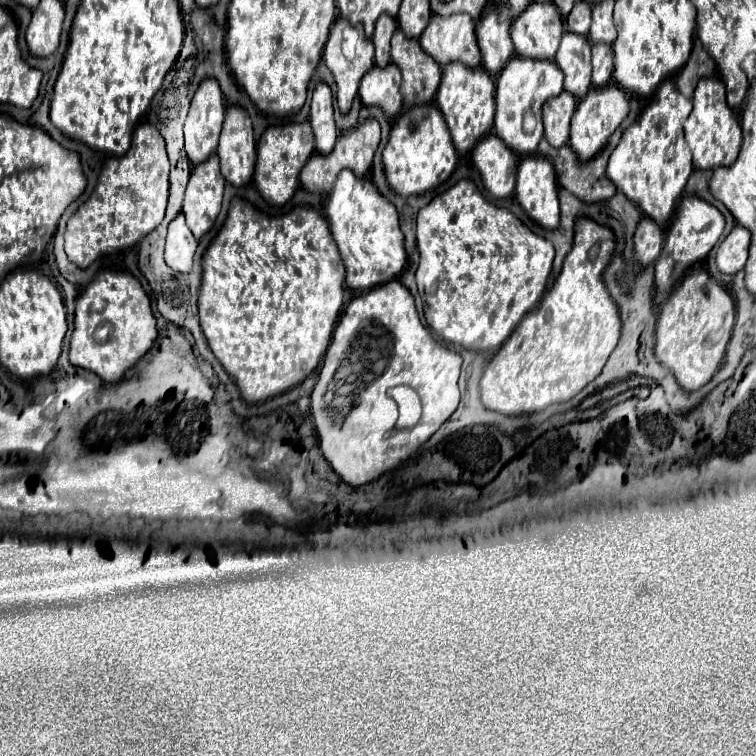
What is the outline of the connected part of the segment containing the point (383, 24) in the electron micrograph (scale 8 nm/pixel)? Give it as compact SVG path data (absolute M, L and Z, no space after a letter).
M380 15L376 21L376 29L372 35L374 47L376 47L376 65L384 67L390 63L390 37L396 31L396 19L390 15Z

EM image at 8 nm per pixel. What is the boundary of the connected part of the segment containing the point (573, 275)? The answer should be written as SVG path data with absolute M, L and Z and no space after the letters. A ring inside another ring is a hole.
M578 217L574 225L574 245L564 259L564 267L558 273L554 285L544 293L542 301L536 309L524 315L524 319L516 325L514 333L506 339L494 359L488 363L482 379L480 393L482 403L498 411L502 415L522 415L544 411L554 403L562 403L580 393L592 379L596 379L606 365L610 353L614 351L620 337L620 313L618 305L610 297L604 285L604 271L608 269L616 249L616 235L610 227L598 225L590 217ZM598 245L598 257L590 259L590 251Z

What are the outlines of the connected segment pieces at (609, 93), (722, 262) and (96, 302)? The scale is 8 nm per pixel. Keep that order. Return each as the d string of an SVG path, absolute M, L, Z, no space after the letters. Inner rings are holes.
M616 83L592 87L588 95L580 99L570 127L570 147L576 151L580 161L586 161L588 157L596 155L608 143L608 137L616 131L616 127L622 123L626 115L628 115L628 99L626 93Z
M736 225L718 247L716 253L718 269L728 275L738 273L746 265L748 247L750 247L750 231L742 225Z
M100 271L76 301L74 335L70 339L70 363L82 369L90 369L104 381L114 383L152 347L156 335L156 319L140 281L130 273ZM100 327L106 331L98 333Z

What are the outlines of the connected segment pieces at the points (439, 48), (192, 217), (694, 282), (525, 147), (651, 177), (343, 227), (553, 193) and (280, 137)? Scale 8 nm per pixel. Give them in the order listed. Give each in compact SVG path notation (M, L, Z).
M434 13L420 35L420 45L440 65L446 65L448 61L464 61L464 65L482 63L474 35L474 21L466 13L454 13L450 17Z
M212 155L202 165L192 169L182 213L196 239L200 239L216 221L224 195L224 177L220 173L218 155Z
M692 269L666 295L656 323L656 359L672 369L684 391L696 391L720 369L734 327L734 299L704 269Z
M512 57L510 63L500 71L496 79L496 117L494 131L496 135L516 153L534 153L540 139L544 137L542 125L542 105L548 97L554 97L562 91L564 73L560 73L554 61L538 61L528 57Z
M672 81L660 85L654 99L642 109L638 119L622 133L620 143L608 159L608 179L634 201L644 215L666 227L680 203L684 185L692 173L692 155L684 143L684 121L692 111L692 101L686 99Z
M344 169L328 195L326 217L338 253L344 261L346 285L350 289L372 289L402 273L406 265L406 251L396 207L380 195L370 179L356 177L352 171Z
M532 155L520 161L516 173L516 199L522 209L542 227L558 227L560 209L556 173L546 157Z
M310 121L268 127L258 141L258 157L254 167L254 183L262 197L272 205L284 205L298 189L298 175L308 157L314 153L314 133Z

